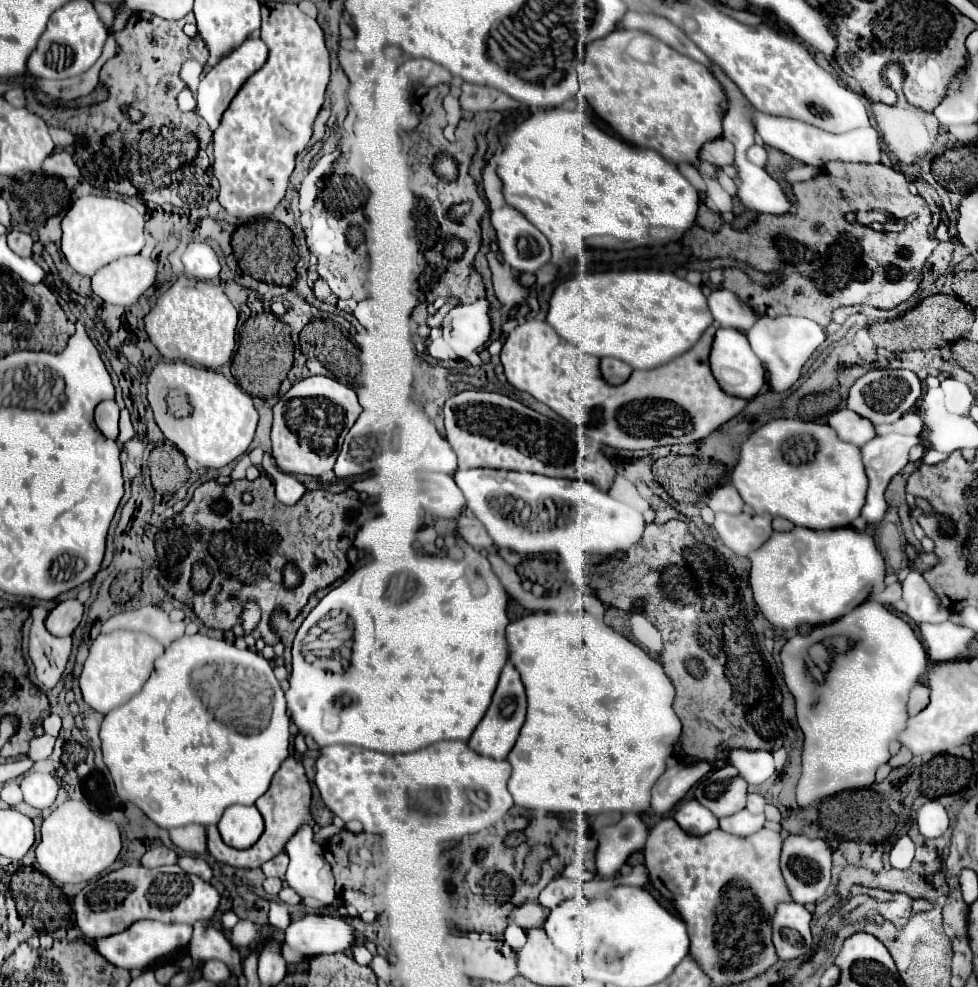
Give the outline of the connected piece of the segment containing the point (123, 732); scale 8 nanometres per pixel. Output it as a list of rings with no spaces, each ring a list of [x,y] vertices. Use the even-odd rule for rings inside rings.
[[[184,635],[180,639],[176,639],[174,643],[170,643],[164,651],[162,657],[158,657],[154,661],[154,671],[148,677],[148,681],[144,683],[142,691],[136,693],[130,701],[126,701],[124,705],[112,709],[104,721],[102,721],[102,729],[100,729],[100,739],[102,739],[102,755],[104,755],[104,763],[114,779],[116,785],[116,793],[124,799],[130,801],[134,805],[138,805],[148,819],[152,819],[158,827],[162,829],[172,829],[176,827],[174,823],[198,823],[198,825],[216,825],[224,813],[226,807],[230,805],[254,805],[254,801],[266,793],[266,789],[270,787],[272,775],[278,771],[280,763],[288,757],[288,731],[290,725],[290,717],[286,713],[286,699],[284,699],[284,691],[278,685],[278,679],[274,677],[274,671],[270,667],[270,663],[256,651],[246,649],[238,651],[234,645],[226,643],[226,641],[218,641],[206,635]]]

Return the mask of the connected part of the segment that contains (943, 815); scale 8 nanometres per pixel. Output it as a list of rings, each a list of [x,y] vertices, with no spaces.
[[[926,801],[918,811],[916,811],[916,823],[918,831],[926,839],[940,837],[948,829],[948,813],[938,801]]]

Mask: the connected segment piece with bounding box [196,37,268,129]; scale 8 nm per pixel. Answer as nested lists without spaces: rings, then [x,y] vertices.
[[[248,37],[240,47],[238,51],[234,49],[228,57],[224,57],[218,65],[214,65],[206,77],[200,81],[198,85],[198,91],[196,91],[196,111],[200,113],[200,117],[204,117],[210,125],[210,129],[218,129],[220,125],[220,119],[222,119],[222,113],[228,109],[230,101],[236,97],[236,93],[242,89],[240,85],[244,85],[248,81],[248,77],[252,77],[252,73],[256,73],[264,63],[266,63],[266,57],[268,57],[268,49],[266,45],[260,41],[260,39],[252,39]]]

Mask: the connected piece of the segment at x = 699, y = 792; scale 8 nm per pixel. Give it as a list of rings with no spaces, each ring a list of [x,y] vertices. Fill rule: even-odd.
[[[732,765],[712,771],[696,785],[696,799],[716,817],[732,815],[746,807],[746,781],[738,777]]]

